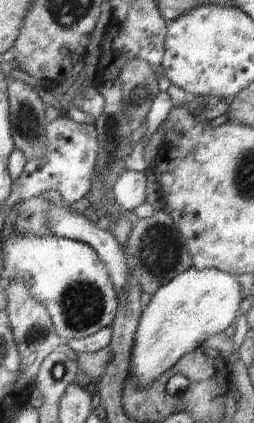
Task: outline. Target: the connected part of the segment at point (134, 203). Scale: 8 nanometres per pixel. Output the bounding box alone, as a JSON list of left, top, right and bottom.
[112,170,146,211]

